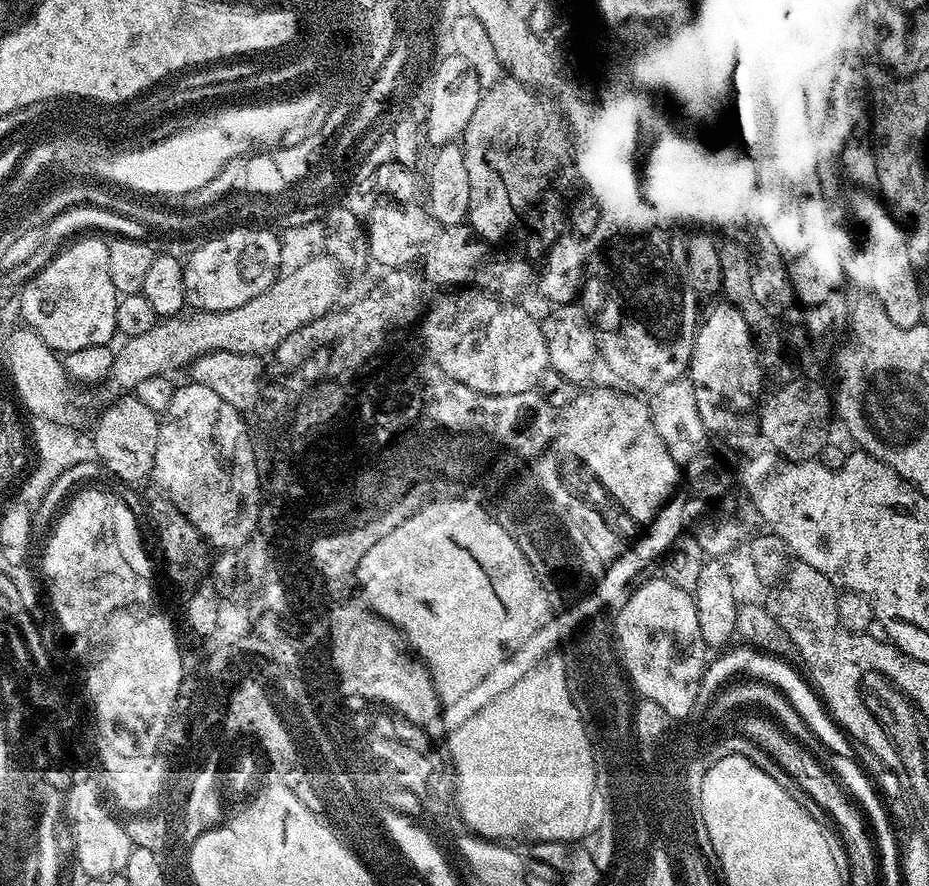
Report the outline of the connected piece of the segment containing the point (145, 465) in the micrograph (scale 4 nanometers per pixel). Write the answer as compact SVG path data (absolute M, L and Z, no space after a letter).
M124 394L113 400L116 401L97 418L96 429L90 432L94 447L98 450L98 461L128 484L144 479L147 481L152 475L154 454L158 450L161 417L143 402L138 402L134 394Z

